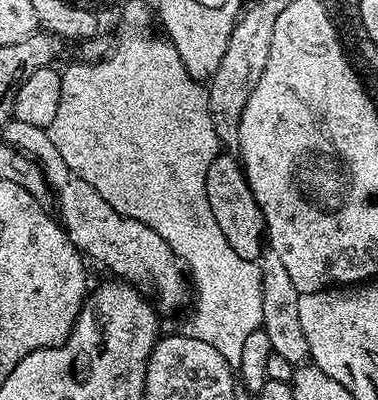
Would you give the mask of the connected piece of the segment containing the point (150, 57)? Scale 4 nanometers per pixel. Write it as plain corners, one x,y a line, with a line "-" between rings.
135,32
132,36
124,38
120,44
114,45
113,51
104,56
102,60
96,62
78,62
71,64
61,72
61,106
57,106
57,118
53,118
49,129
53,138
53,146
61,150
61,158
69,162
69,170
75,172
81,178
85,178
94,188
99,191
101,198
117,210
117,214
133,218
137,222
143,222
157,234
161,234
168,246
175,252
184,263
184,267
189,275
191,290
193,293
193,313
185,322
184,333
193,338
198,338
201,342
206,342
209,346
214,346
220,351
232,368
237,368
241,362
242,348
253,330
262,327
262,293
261,293
261,272
258,263
254,260
241,258
233,251
233,246
225,239
225,234
221,231
221,226
217,226
217,218
213,218
213,206
209,206
209,194
205,190
205,178
209,174
209,166
213,158
221,155
221,145
219,135
213,124
213,114
211,113
211,100
207,96
207,88
202,83
197,82
185,70
177,50
172,46
171,41
162,35
150,36
147,32

